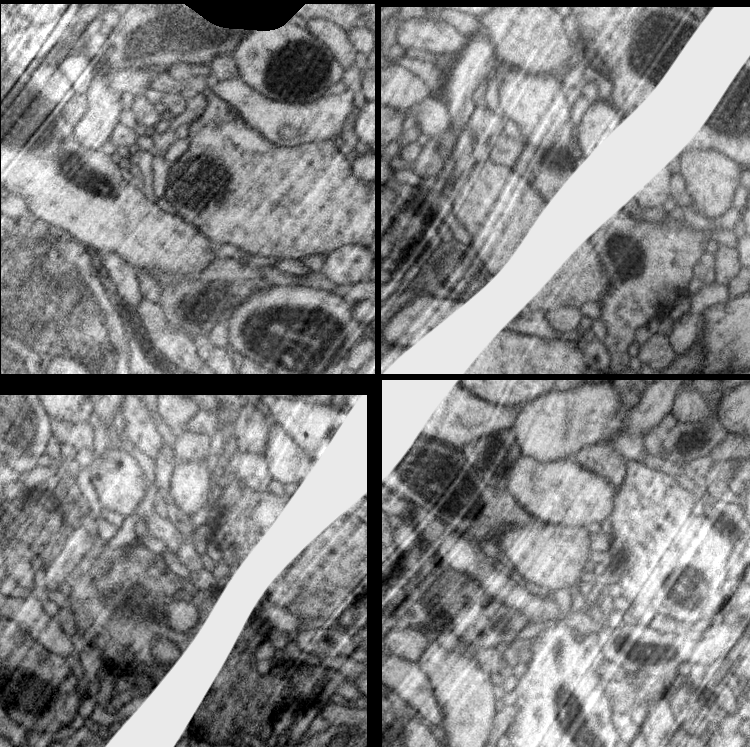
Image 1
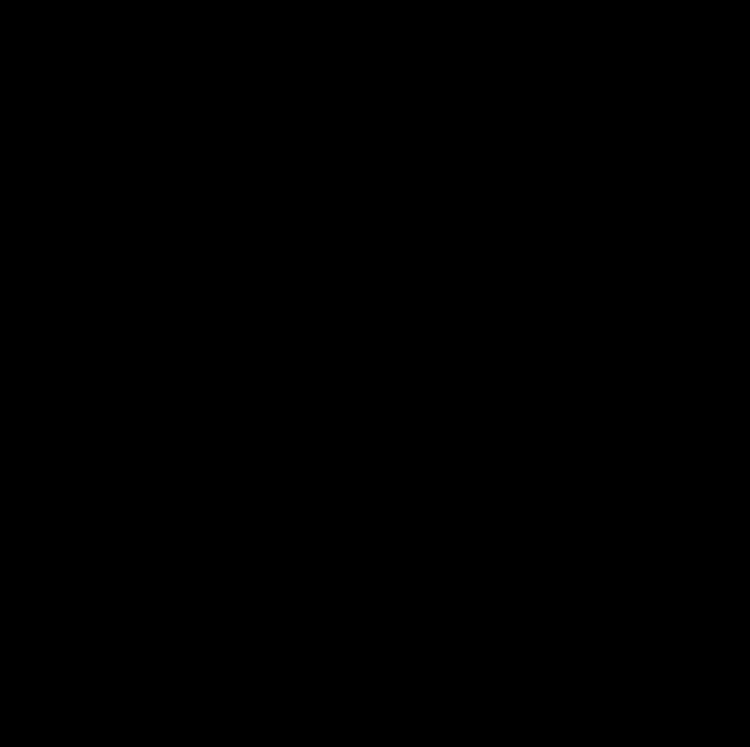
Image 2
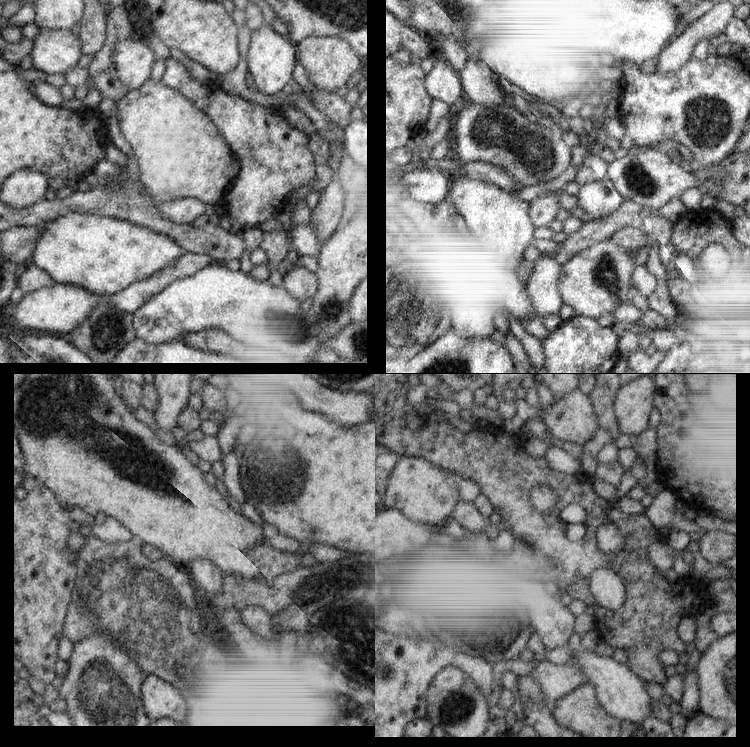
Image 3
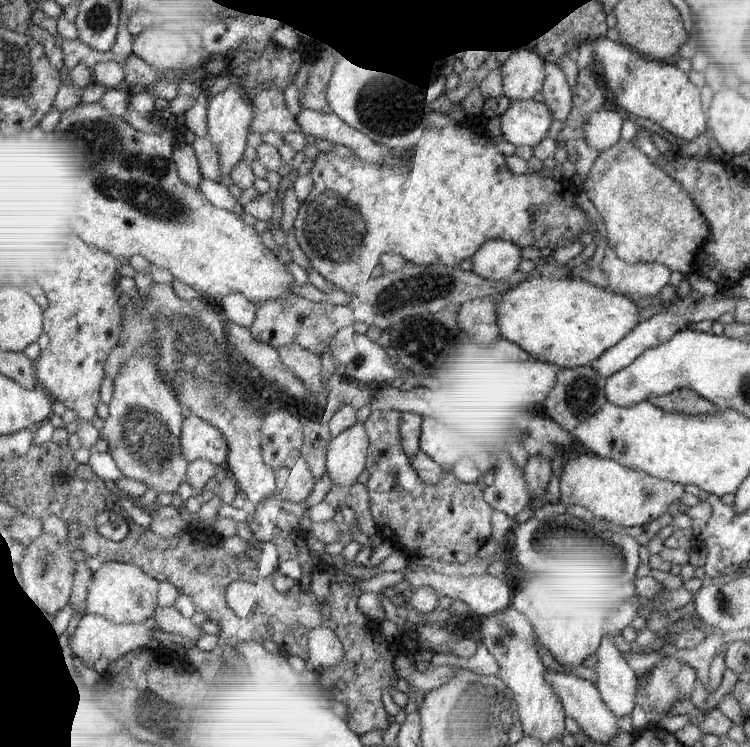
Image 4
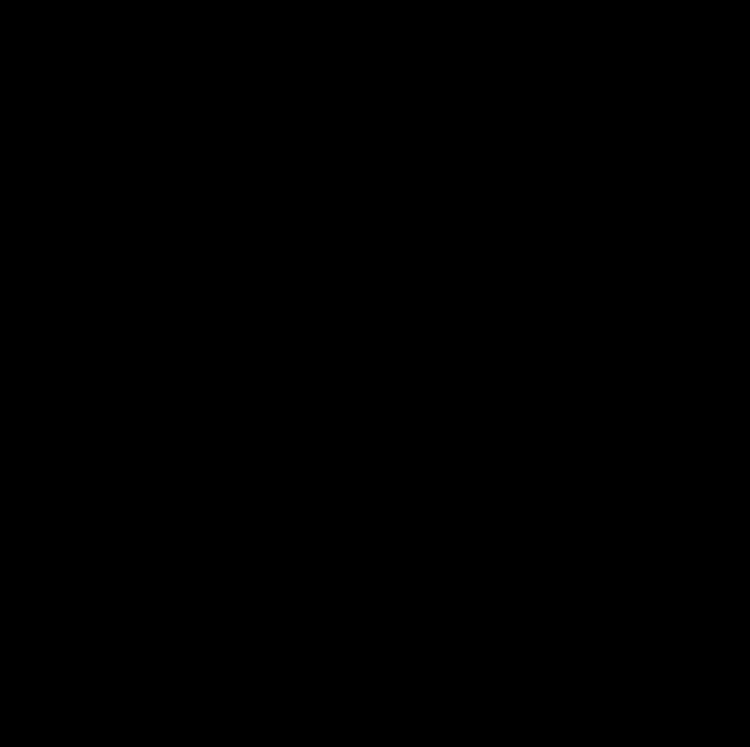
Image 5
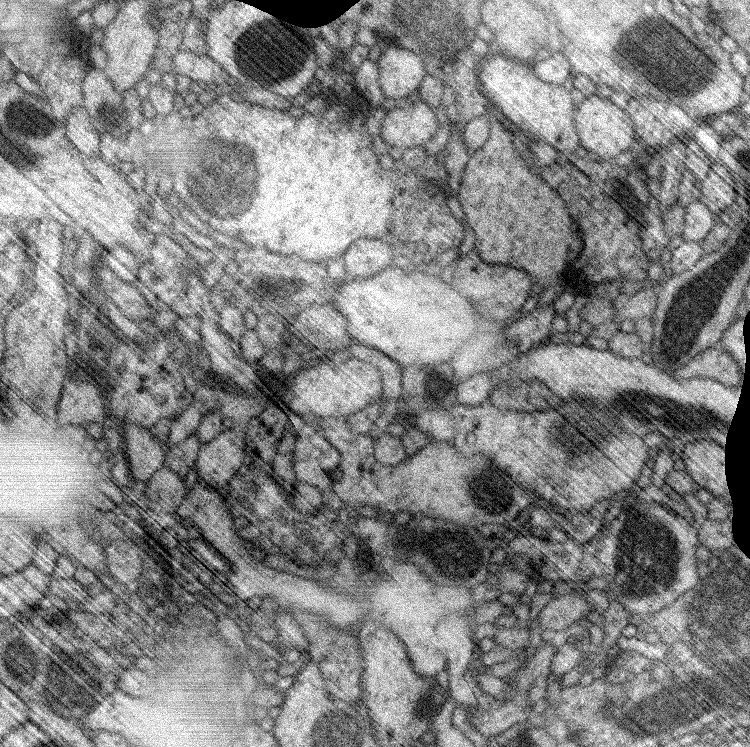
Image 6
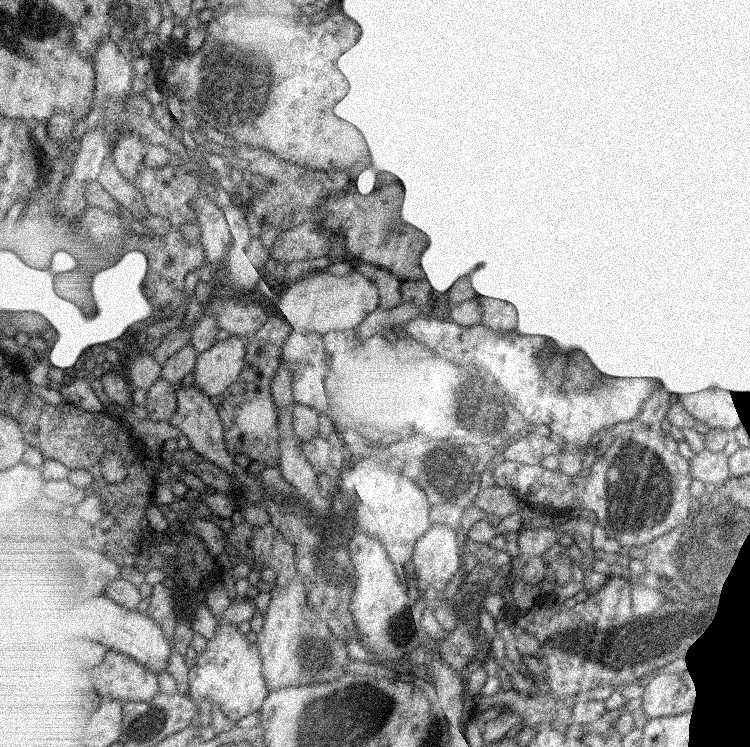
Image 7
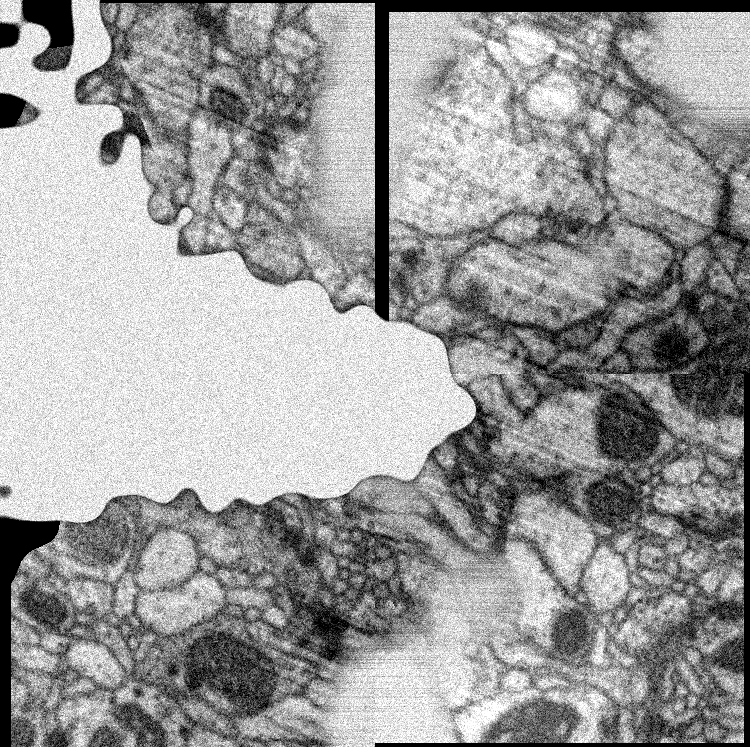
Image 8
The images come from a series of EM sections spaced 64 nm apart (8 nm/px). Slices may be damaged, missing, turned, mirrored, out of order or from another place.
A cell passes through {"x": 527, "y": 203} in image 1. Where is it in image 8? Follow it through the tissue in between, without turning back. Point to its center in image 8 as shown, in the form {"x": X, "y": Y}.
{"x": 660, "y": 179}

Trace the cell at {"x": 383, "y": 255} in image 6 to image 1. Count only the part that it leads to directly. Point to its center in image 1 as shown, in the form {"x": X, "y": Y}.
{"x": 351, "y": 265}

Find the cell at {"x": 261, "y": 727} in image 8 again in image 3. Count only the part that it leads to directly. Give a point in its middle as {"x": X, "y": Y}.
{"x": 625, "y": 695}

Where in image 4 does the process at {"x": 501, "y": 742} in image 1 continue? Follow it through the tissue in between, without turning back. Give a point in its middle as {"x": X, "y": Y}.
{"x": 616, "y": 681}

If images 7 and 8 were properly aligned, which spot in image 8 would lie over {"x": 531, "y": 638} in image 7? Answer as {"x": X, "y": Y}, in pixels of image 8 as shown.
{"x": 712, "y": 655}

